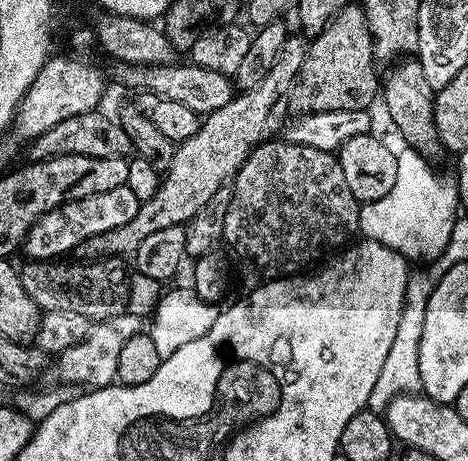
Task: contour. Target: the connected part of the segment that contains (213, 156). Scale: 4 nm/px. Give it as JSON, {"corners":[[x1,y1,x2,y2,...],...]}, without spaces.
{"corners":[[290,34,286,37,275,57,275,65,271,65,271,69,260,83,252,89,246,90,249,91,246,95,238,94,230,103,223,105,223,109,215,109,209,115,204,116,201,127,195,134,174,150,171,165,168,171,164,172,161,188,155,193,155,197,151,197,151,201,141,204,135,217,131,217,131,221,127,221,127,225,119,225,119,229,109,229,107,233,96,235,81,243,79,251,80,254,85,254,86,260,100,261,106,257,132,256,139,249,139,245,143,245,143,241,147,241,147,237,159,233,159,229,171,229,188,224,189,219,195,217,195,213,199,213,199,209,203,209,203,205,207,205,207,201,211,201,216,190,226,186,236,176,237,170,247,161,249,152,253,150,254,146,272,140,276,136,273,134,277,130,278,134,286,126,285,114,290,114,291,111,289,98,307,50,306,40,300,34,297,35]]}

